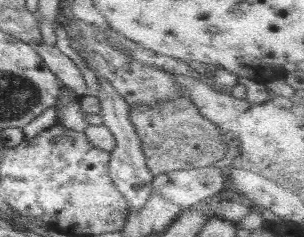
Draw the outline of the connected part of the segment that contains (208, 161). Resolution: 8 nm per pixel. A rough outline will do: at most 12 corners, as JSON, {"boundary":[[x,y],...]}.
{"boundary":[[188,96],[129,104],[157,174],[225,158],[222,128]]}

